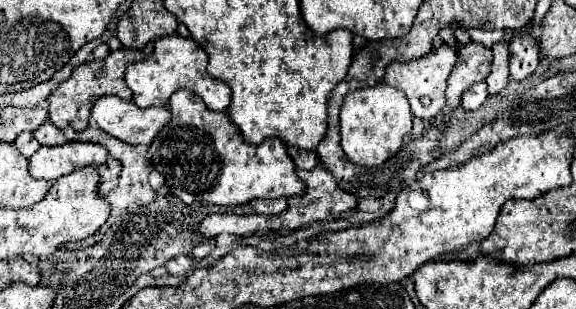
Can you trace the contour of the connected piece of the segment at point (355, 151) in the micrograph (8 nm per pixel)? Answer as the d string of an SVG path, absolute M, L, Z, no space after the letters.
M377 83L373 87L363 87L345 95L339 111L341 145L351 161L357 165L383 165L393 157L403 145L403 137L411 131L411 109L409 99L397 87L387 83Z

